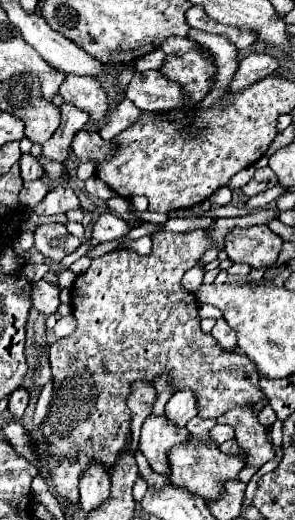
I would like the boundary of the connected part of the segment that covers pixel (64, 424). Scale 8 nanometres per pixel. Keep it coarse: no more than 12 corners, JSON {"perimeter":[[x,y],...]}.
{"perimeter":[[233,226],[151,234],[73,284],[43,422],[57,496],[125,450],[133,380],[167,372],[201,418],[265,396],[199,328],[183,274]]}

